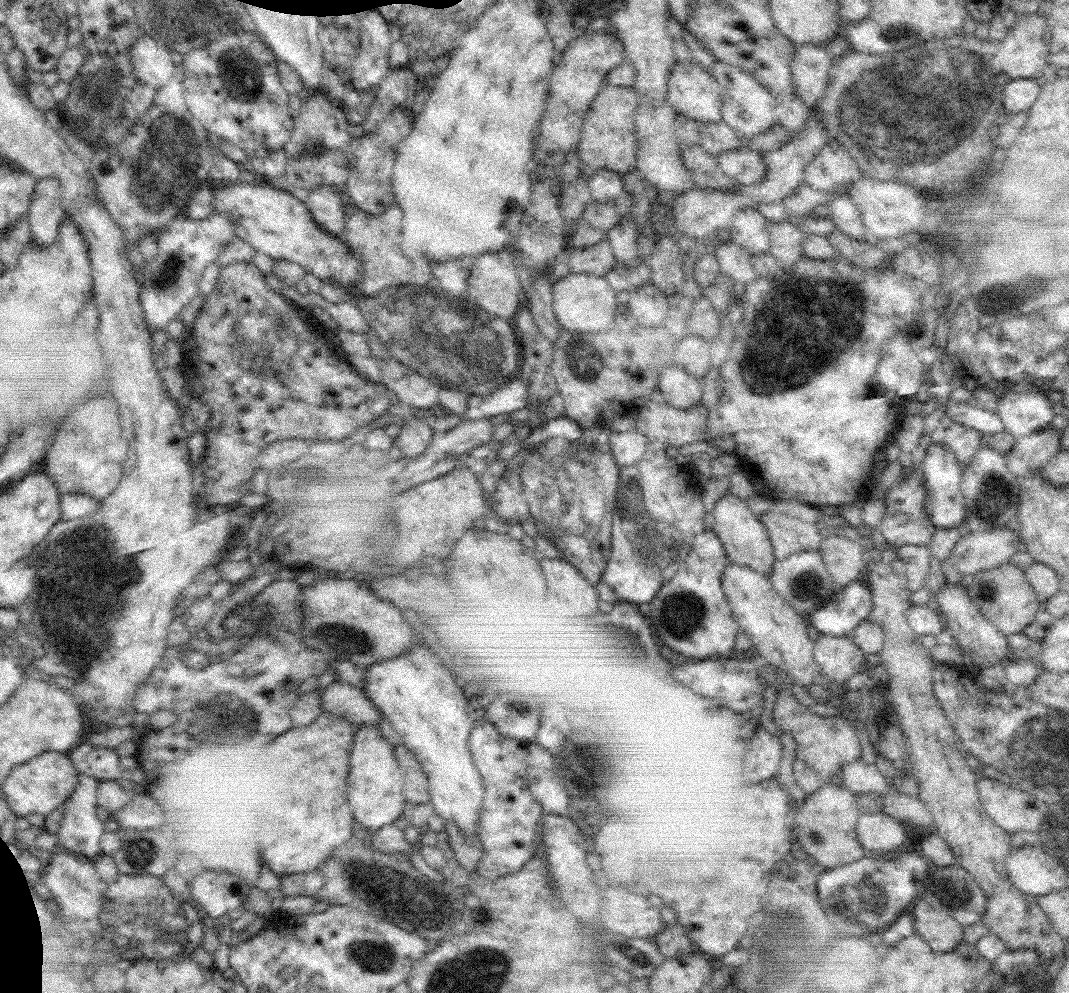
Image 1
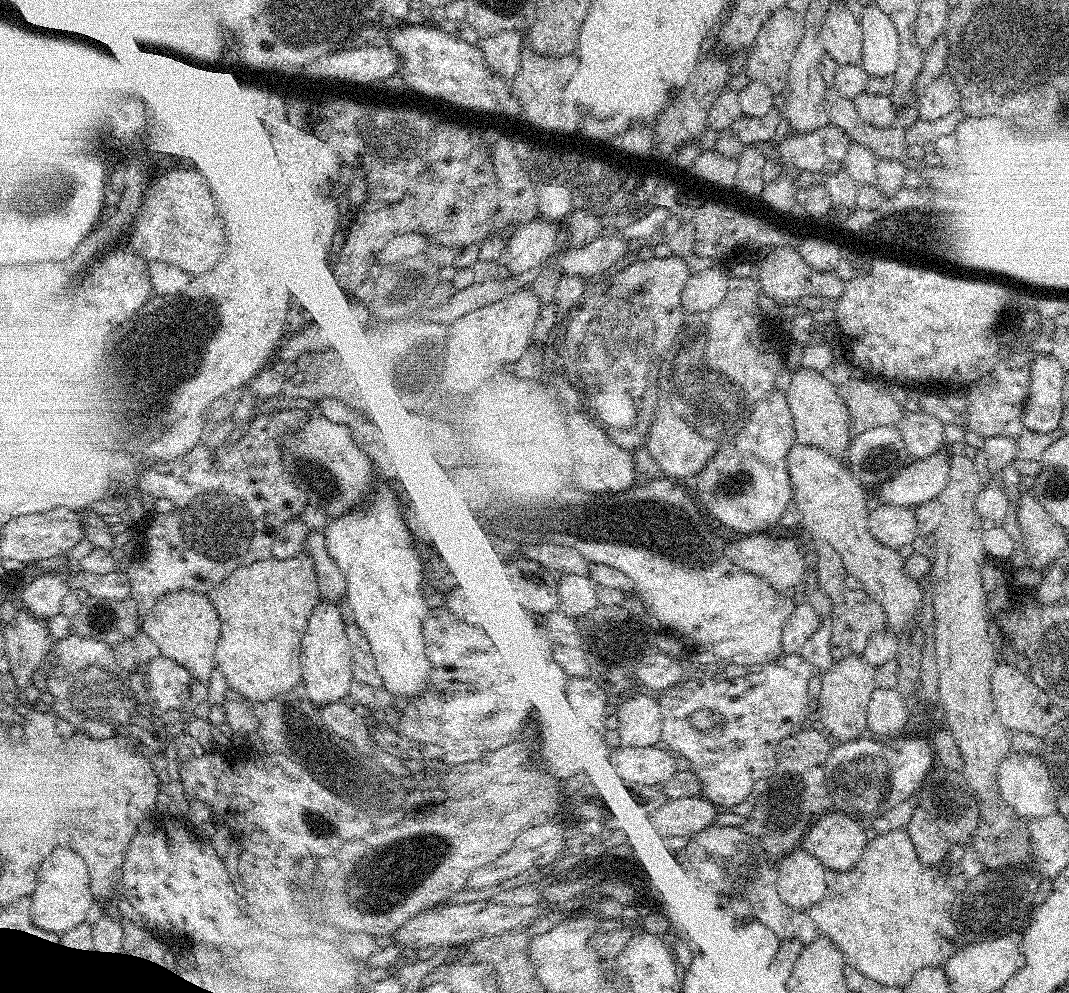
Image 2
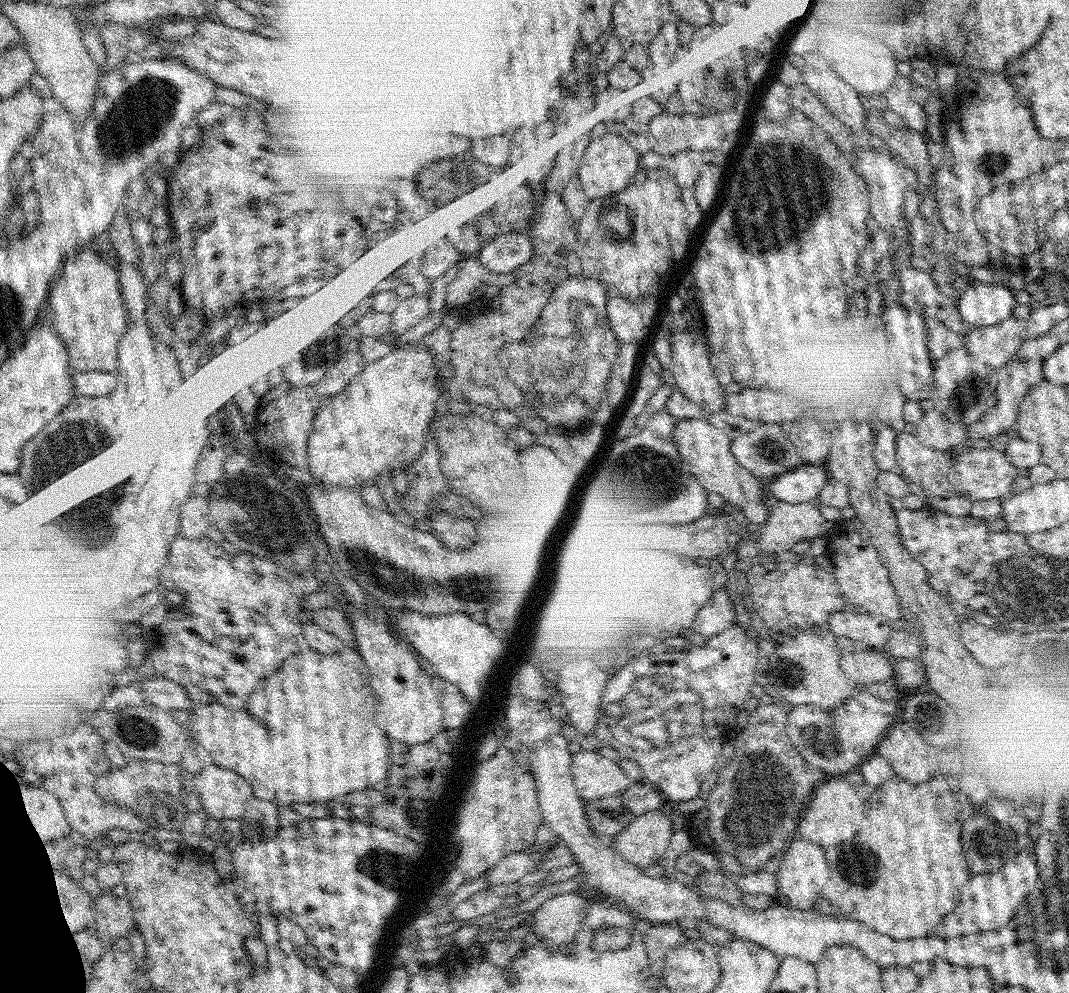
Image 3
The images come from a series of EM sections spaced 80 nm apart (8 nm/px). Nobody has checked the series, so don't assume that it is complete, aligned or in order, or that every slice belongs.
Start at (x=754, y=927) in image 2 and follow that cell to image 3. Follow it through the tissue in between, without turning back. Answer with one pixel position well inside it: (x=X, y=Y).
(x=748, y=970)

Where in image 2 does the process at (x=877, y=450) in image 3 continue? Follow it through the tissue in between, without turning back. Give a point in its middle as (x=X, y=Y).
(x=1001, y=449)

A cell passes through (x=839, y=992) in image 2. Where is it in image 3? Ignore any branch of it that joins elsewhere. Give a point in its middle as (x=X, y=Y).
(x=849, y=983)

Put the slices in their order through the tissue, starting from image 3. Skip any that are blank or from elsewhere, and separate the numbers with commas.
3, 1, 2

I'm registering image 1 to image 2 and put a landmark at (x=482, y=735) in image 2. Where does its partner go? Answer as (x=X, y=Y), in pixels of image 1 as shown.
(x=513, y=849)

